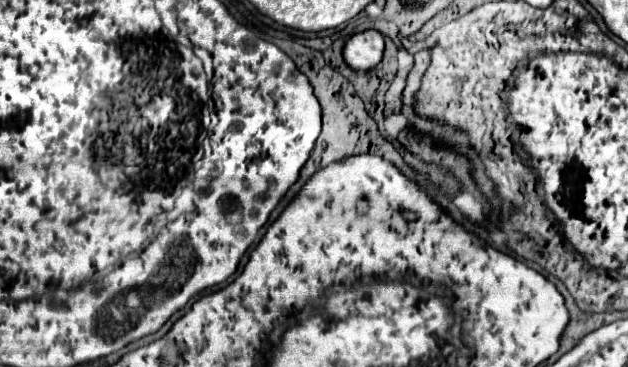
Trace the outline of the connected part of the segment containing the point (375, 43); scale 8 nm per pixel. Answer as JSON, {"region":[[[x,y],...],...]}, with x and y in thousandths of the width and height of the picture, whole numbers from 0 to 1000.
{"region":[[[580,82],[564,93],[548,125],[548,163],[564,191],[596,185],[611,147],[611,98],[602,82]]]}

